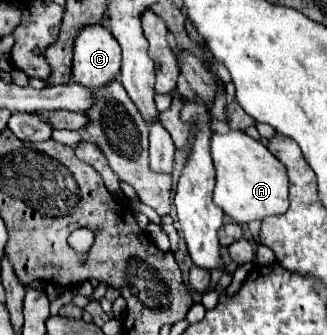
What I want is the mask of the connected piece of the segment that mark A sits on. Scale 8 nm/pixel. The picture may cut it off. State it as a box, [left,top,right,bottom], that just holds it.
[211,131,289,225]

